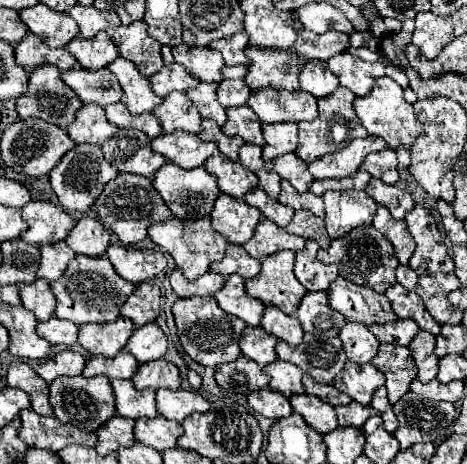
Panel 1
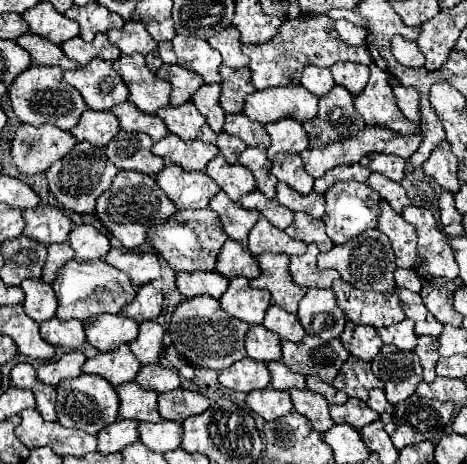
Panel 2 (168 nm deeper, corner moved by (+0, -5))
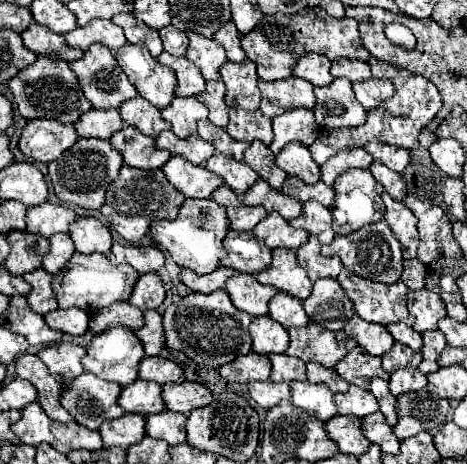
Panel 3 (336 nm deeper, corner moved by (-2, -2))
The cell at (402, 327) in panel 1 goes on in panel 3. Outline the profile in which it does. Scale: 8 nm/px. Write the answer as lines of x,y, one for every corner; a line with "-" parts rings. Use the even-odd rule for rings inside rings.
411,316
405,318
405,320
401,320
401,322
387,324
387,330
391,332
391,336
393,336
397,342
409,346
411,350
421,350
421,346
423,346
421,334
417,334
417,332
413,330
413,320
411,320

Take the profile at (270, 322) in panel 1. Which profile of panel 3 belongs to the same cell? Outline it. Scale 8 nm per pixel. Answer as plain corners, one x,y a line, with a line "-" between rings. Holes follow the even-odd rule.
277,292
269,302
269,316
275,318
283,328
289,326
307,326
309,318
303,312
303,304
293,296

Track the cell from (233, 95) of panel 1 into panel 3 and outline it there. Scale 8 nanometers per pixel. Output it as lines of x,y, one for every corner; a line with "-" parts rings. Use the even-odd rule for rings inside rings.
249,58
235,64
235,62
225,62
221,66
221,80
227,86
225,102
227,106
237,106
245,110
257,110
259,108
259,88
257,88
257,70
255,62

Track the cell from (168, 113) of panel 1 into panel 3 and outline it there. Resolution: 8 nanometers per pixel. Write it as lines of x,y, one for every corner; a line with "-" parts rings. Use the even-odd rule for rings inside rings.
173,98
171,104
161,110
161,116
179,138
187,138
197,132
197,122
207,118
207,108
195,98

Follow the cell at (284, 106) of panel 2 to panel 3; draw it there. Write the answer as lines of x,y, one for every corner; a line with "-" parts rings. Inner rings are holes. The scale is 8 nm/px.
291,76
281,82
259,80
259,90
261,90
259,112
265,118
273,118
295,108
307,108
307,110
315,108
313,86
307,84
307,80
301,80
297,76

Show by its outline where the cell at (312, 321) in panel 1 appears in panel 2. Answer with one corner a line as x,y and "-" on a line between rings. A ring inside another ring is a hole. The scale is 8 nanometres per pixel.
309,289
299,303
297,315
307,335
317,335
325,341
339,337
347,323
331,289

